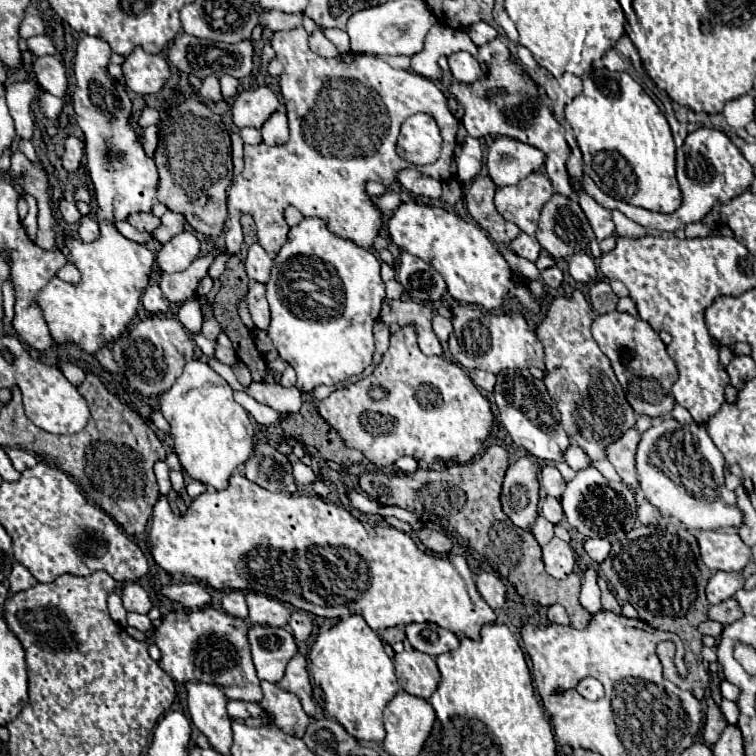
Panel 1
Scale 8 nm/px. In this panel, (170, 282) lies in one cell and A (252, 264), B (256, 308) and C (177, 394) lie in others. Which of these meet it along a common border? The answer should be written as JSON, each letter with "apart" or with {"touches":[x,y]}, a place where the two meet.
{"A":"apart","B":"apart","C":"apart"}

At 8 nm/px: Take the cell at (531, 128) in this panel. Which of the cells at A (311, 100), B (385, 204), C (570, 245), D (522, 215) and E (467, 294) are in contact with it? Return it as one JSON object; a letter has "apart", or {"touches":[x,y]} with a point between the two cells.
{"A":{"touches":[464,127]},"B":"apart","C":{"touches":[564,195]},"D":{"touches":[550,180]},"E":"apart"}

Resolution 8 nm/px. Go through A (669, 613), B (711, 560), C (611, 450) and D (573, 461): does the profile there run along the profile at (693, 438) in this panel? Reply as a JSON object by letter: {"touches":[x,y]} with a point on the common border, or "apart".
{"A":{"touches":[667,518]},"B":{"touches":[719,528]},"C":{"touches":[635,460]},"D":"apart"}

